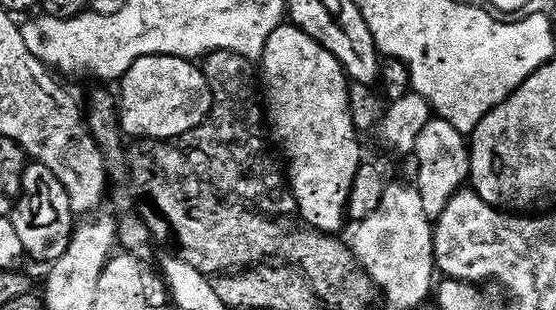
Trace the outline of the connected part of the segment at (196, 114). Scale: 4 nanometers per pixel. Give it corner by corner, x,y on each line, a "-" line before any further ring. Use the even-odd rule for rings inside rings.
153,54
137,58
120,79
121,131
134,140
180,140
209,116
212,92
201,69
191,59

